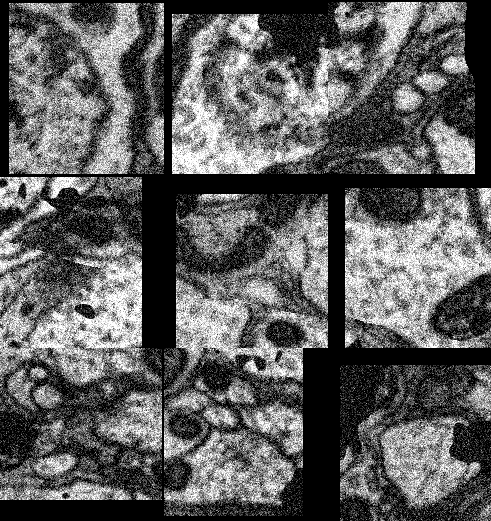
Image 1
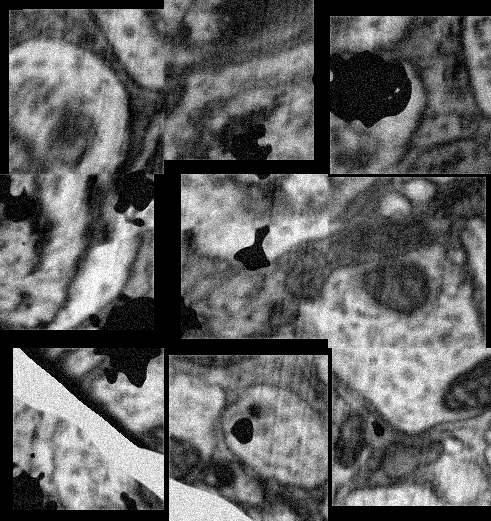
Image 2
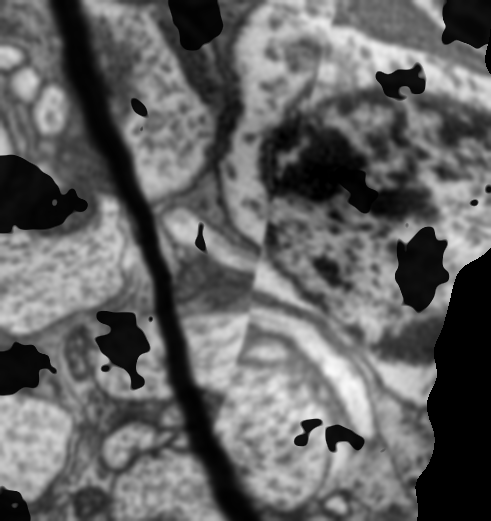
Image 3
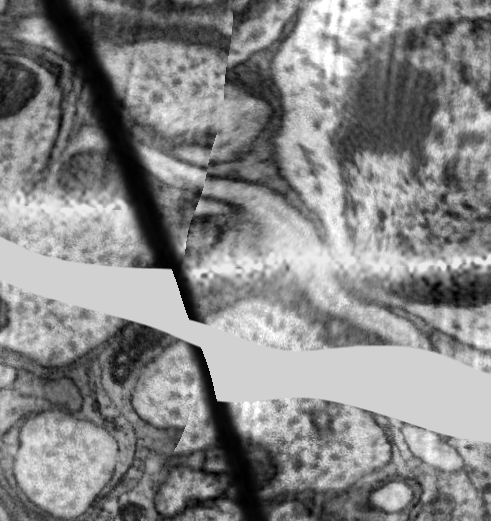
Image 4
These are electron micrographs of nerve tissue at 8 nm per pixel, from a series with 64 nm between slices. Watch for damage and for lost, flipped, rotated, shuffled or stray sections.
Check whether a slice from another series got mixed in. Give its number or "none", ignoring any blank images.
none

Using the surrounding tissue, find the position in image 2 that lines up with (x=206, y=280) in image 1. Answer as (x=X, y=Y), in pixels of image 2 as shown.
(x=218, y=373)

